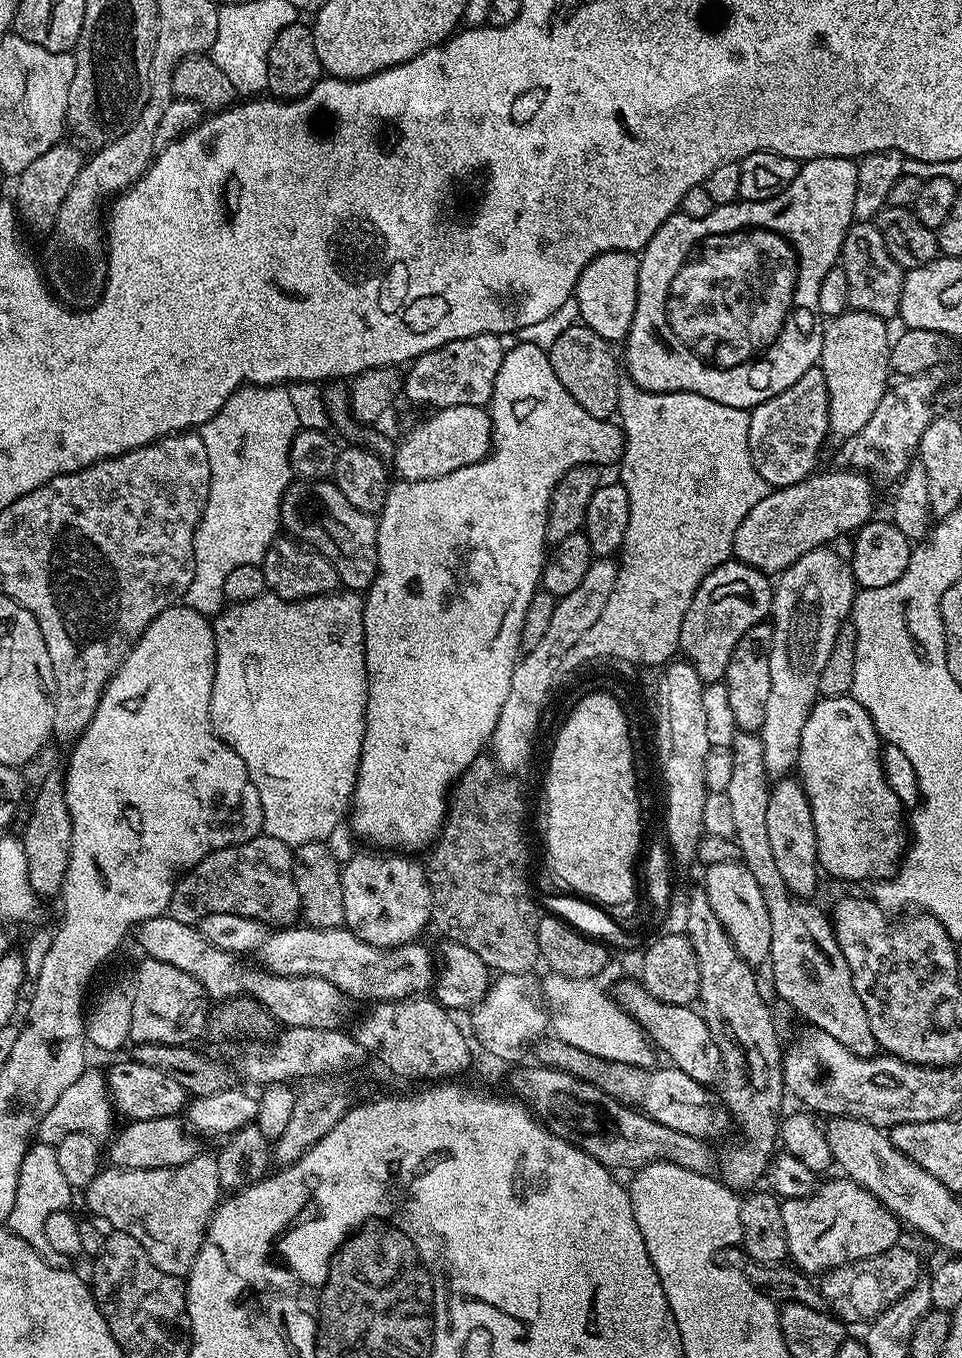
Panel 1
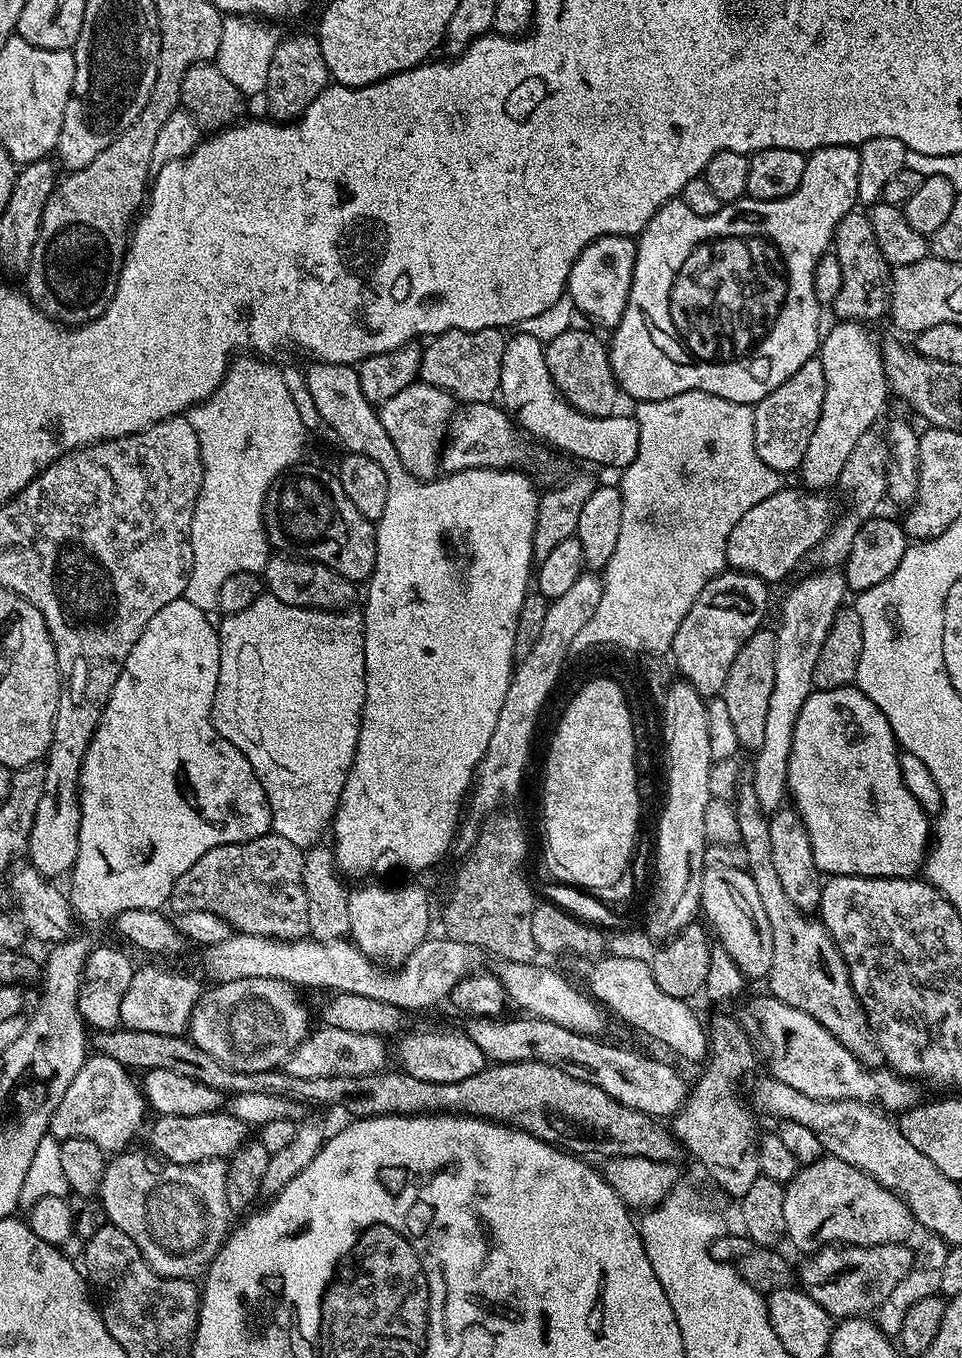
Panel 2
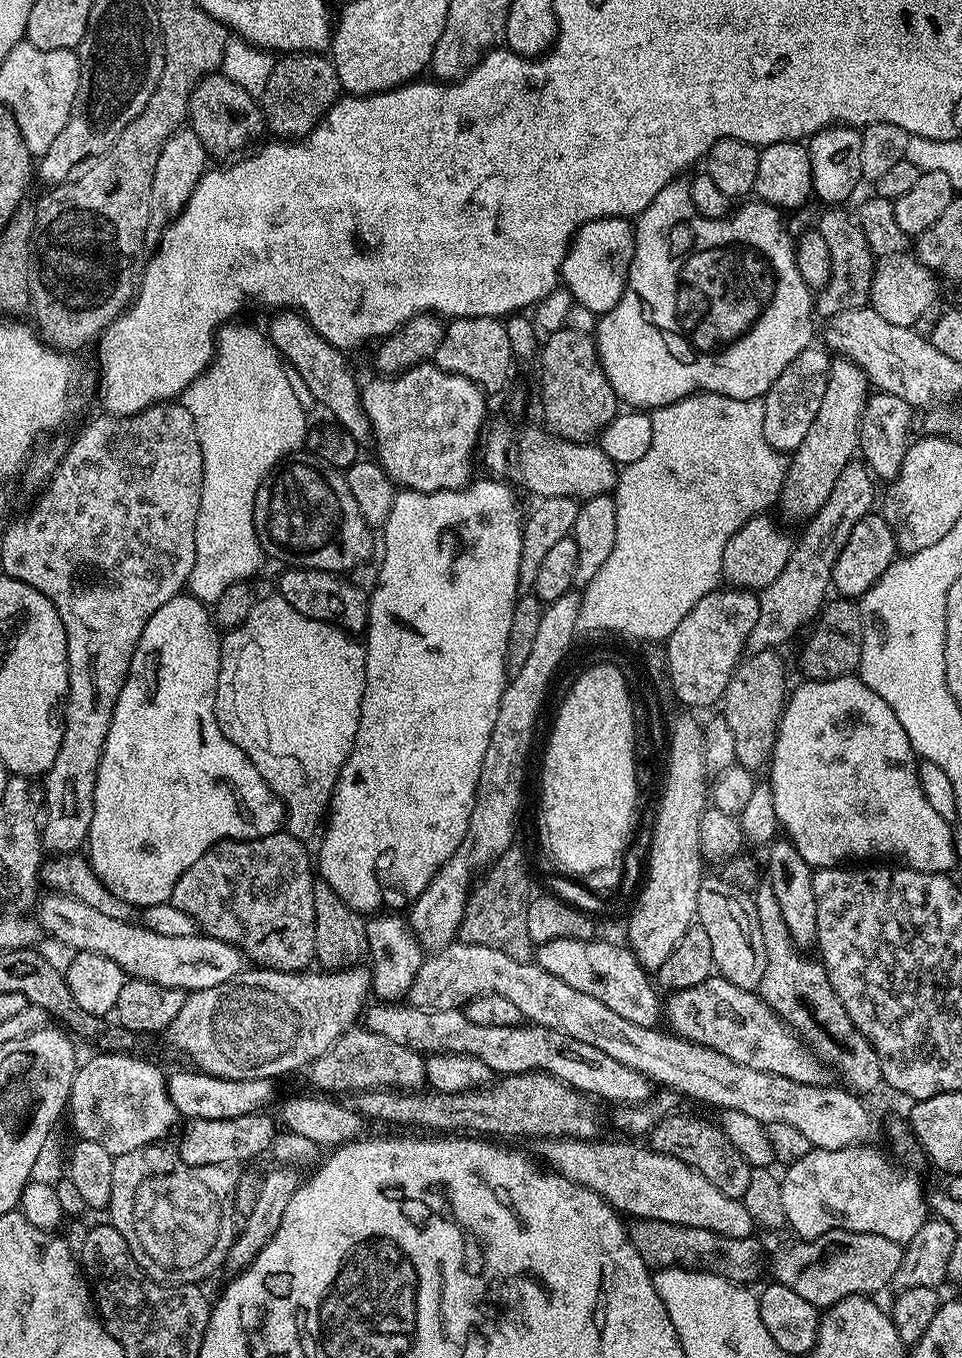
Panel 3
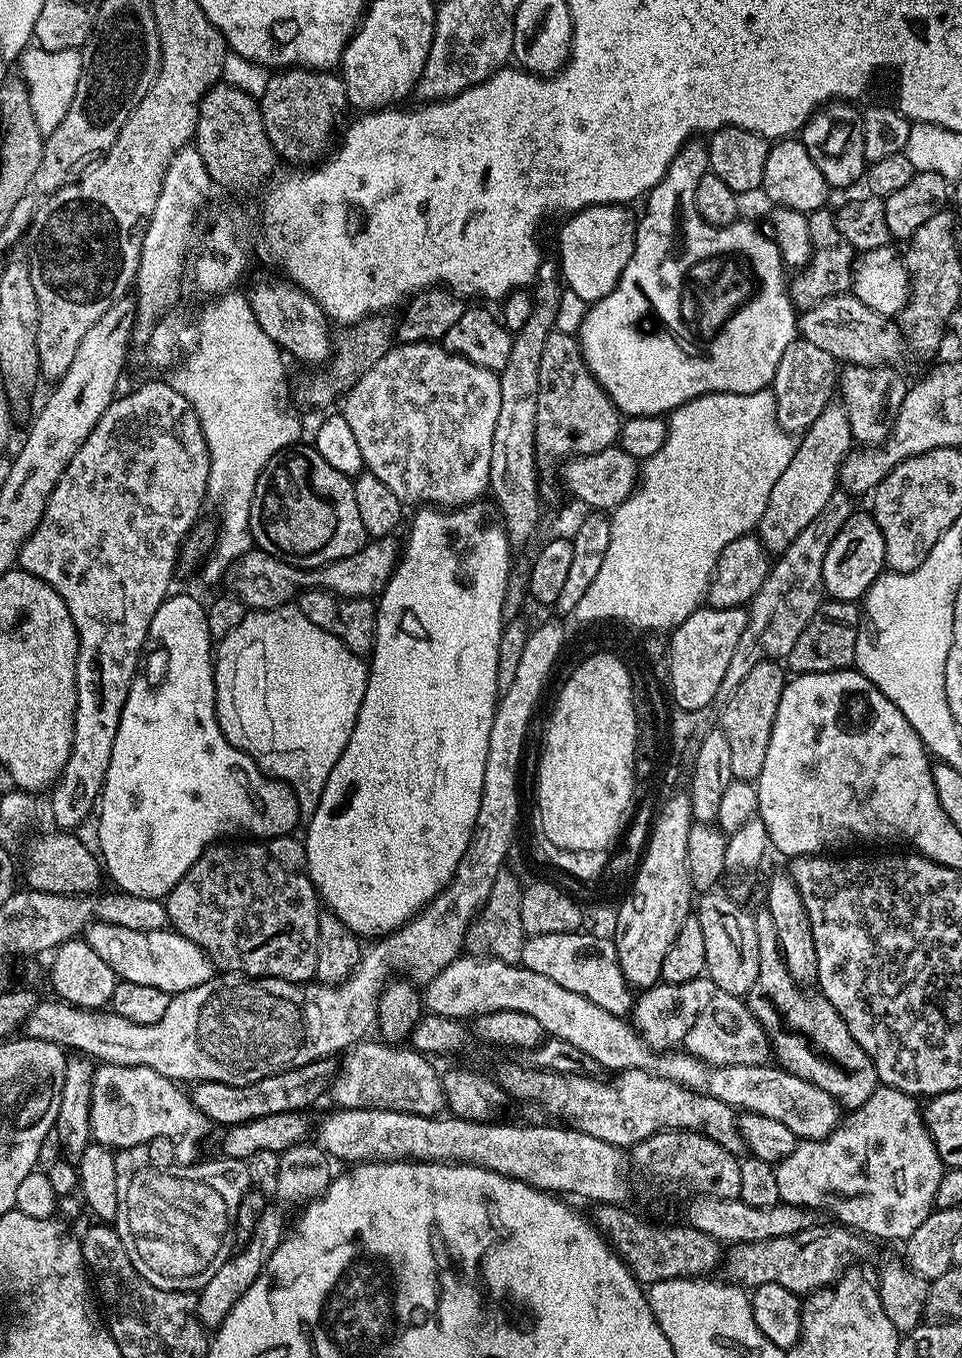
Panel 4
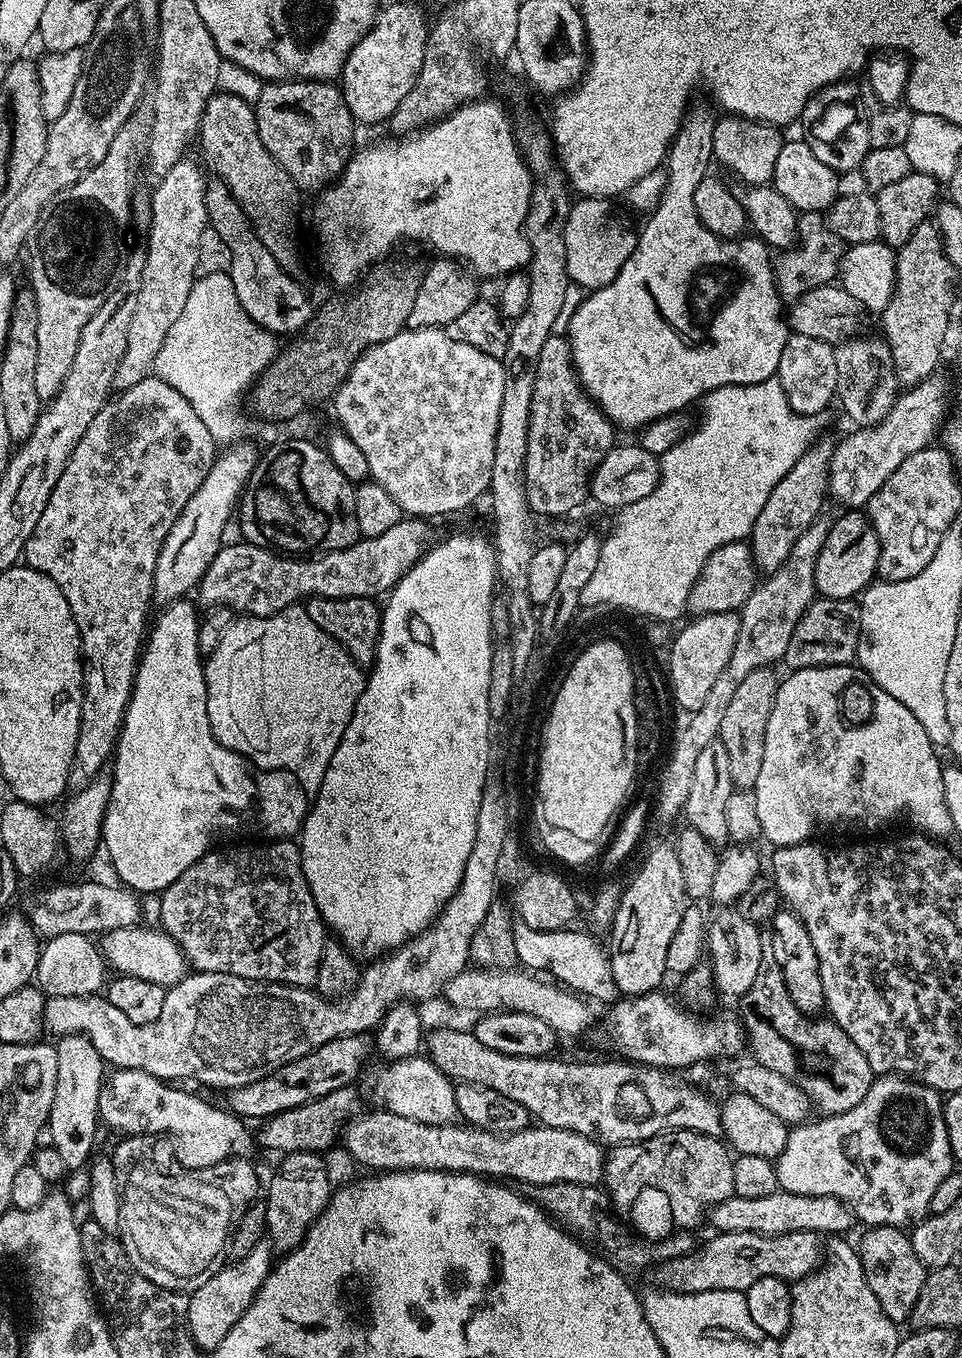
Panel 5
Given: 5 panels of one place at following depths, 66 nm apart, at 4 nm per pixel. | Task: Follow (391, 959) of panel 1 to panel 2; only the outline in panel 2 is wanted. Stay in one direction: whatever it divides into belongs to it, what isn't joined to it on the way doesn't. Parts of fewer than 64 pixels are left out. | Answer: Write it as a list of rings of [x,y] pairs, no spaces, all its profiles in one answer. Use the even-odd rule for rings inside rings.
[[[230,934],[222,942],[209,944],[204,949],[202,962],[209,981],[224,983],[240,978],[274,977],[293,987],[329,988],[329,993],[362,994],[362,998],[378,998],[396,1008],[432,1008],[449,999],[452,988],[477,971],[476,959],[482,956],[479,948],[471,948],[457,940],[429,938],[410,954],[405,964],[395,970],[376,964],[356,949],[351,939],[316,941],[278,940],[265,936]]]

